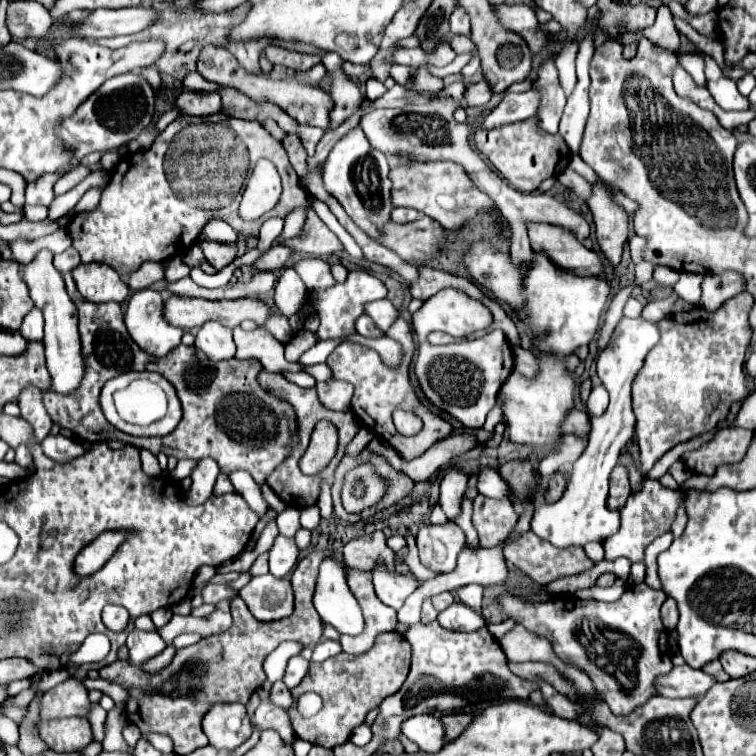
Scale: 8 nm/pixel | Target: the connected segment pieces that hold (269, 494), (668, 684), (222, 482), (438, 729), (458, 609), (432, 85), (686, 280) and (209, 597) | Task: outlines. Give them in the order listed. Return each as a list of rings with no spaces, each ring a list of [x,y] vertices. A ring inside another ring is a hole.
[[[264,483],[264,485],[260,485],[260,489],[262,489],[262,497],[268,501],[268,505],[270,505],[270,507],[274,507],[278,513],[280,513],[280,511],[284,511],[284,507],[286,507],[286,505],[284,505],[284,501],[282,501],[282,499],[280,499],[280,497],[278,497],[278,495],[276,495],[276,493],[266,485],[266,483]]]
[[[682,665],[682,667],[674,667],[668,675],[660,677],[656,689],[662,697],[672,697],[672,699],[696,697],[696,699],[700,699],[716,683],[718,681],[712,675],[704,673],[702,669],[692,669],[688,665]]]
[[[220,473],[218,479],[216,479],[216,485],[214,485],[214,495],[224,495],[224,493],[232,493],[234,491],[234,485],[230,483],[230,479]]]
[[[424,713],[414,715],[402,723],[402,733],[414,741],[422,751],[440,751],[444,745],[444,727],[438,717]]]
[[[454,603],[438,615],[438,623],[450,631],[476,631],[480,627],[480,613],[464,603]]]
[[[430,65],[420,67],[420,75],[416,77],[414,89],[418,89],[418,91],[442,91],[444,89],[444,79],[432,75],[428,69],[430,69]]]
[[[682,273],[676,285],[674,291],[683,299],[692,299],[692,301],[698,301],[701,298],[702,277],[700,275],[692,275],[692,273]]]
[[[206,585],[204,589],[202,589],[202,599],[204,599],[204,603],[218,603],[220,599],[224,599],[224,597],[228,597],[232,591],[226,587],[226,585]]]

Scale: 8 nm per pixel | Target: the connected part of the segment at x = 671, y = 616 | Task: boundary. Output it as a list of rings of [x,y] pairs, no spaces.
[[[668,597],[662,605],[662,623],[666,625],[666,629],[676,629],[678,609],[676,609],[676,601],[672,597]]]

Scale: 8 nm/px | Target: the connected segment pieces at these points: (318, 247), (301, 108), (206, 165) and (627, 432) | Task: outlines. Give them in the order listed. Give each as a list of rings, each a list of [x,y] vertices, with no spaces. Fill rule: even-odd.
[[[306,207],[306,221],[300,235],[296,239],[290,239],[282,243],[293,249],[293,256],[296,259],[299,255],[313,257],[326,257],[336,251],[342,251],[344,245],[336,235],[326,227],[312,208]]]
[[[208,45],[202,49],[198,61],[196,61],[196,71],[212,83],[218,83],[220,87],[232,87],[244,95],[248,95],[252,101],[256,103],[276,103],[280,109],[284,109],[292,119],[306,123],[306,125],[314,125],[320,129],[328,129],[328,113],[332,109],[332,99],[326,91],[322,89],[314,89],[308,85],[300,85],[296,81],[276,81],[276,79],[266,79],[260,75],[254,75],[250,71],[244,71],[244,67],[240,67],[238,59],[220,45]]]
[[[222,115],[178,117],[152,143],[150,149],[128,153],[120,159],[108,187],[102,191],[98,207],[90,213],[74,215],[68,223],[68,235],[72,237],[72,247],[80,253],[82,263],[108,263],[124,277],[138,269],[144,261],[166,261],[168,257],[182,255],[184,241],[188,251],[210,219],[222,219],[232,229],[250,237],[258,235],[268,217],[286,217],[286,213],[300,207],[304,201],[306,191],[302,189],[296,171],[288,163],[282,143],[266,133],[258,121]],[[248,147],[256,147],[256,161],[264,157],[276,165],[282,183],[282,193],[276,207],[256,221],[246,221],[238,213],[244,179],[256,165],[250,163]]]
[[[622,317],[616,325],[616,331],[606,349],[602,349],[598,357],[598,377],[610,393],[610,405],[604,415],[592,417],[592,431],[586,451],[572,467],[572,477],[564,495],[556,503],[546,503],[536,507],[532,517],[532,531],[560,549],[572,546],[582,547],[588,541],[604,541],[606,535],[612,535],[620,527],[618,511],[610,511],[606,507],[610,473],[616,467],[618,455],[626,447],[626,443],[634,437],[634,413],[630,405],[630,389],[632,383],[644,365],[644,359],[652,345],[660,341],[658,321],[646,321],[644,317],[628,319]]]

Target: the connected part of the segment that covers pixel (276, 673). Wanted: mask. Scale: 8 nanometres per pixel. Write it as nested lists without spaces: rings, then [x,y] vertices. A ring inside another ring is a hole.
[[[286,641],[286,643],[282,643],[280,647],[276,647],[276,649],[266,657],[266,661],[264,661],[266,681],[274,683],[274,681],[282,679],[288,659],[294,657],[294,655],[298,655],[300,651],[302,651],[302,645],[300,645],[300,643],[294,643],[294,641]]]

